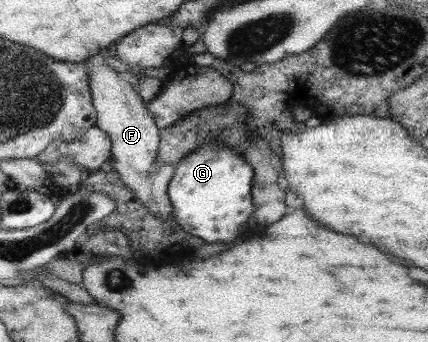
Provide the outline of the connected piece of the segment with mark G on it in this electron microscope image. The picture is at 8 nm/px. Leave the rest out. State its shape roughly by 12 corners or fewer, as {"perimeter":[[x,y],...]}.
{"perimeter":[[204,143],[172,165],[173,222],[233,242],[253,212],[237,149]]}

